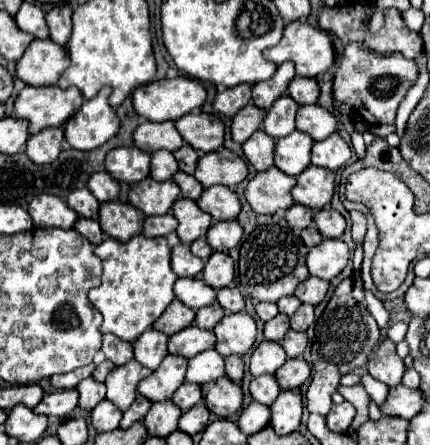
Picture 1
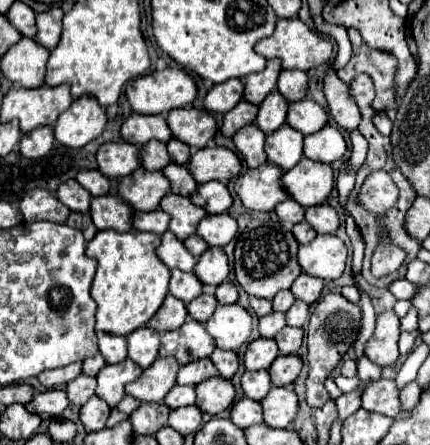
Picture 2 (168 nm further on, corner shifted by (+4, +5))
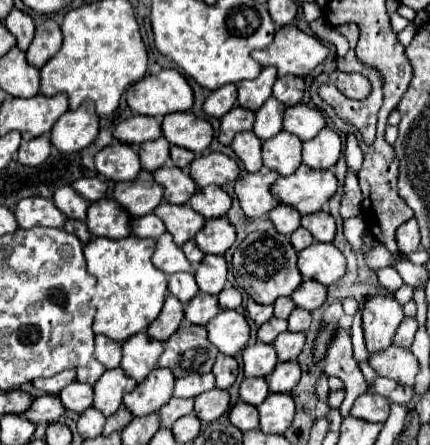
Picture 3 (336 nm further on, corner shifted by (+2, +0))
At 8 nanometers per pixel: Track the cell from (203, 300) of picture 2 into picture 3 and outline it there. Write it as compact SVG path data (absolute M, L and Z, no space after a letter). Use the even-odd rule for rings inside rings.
M200 292L184 306L184 312L186 312L186 320L188 322L206 326L220 312L220 306L218 306L216 296Z

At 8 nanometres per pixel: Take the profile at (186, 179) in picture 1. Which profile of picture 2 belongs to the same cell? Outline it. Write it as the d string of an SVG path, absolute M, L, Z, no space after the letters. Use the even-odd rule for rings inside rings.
M168 163L164 169L162 169L162 173L170 179L170 183L172 183L172 193L176 193L176 195L184 195L184 197L188 197L188 195L192 195L194 191L196 191L196 181L194 181L194 177L190 175L190 171L186 169L186 165L176 165L176 163Z

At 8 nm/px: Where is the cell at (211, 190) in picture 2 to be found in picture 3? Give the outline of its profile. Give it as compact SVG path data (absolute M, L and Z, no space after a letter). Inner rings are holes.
M206 186L206 188L198 188L188 204L204 218L222 218L228 214L232 206L232 198L218 186Z

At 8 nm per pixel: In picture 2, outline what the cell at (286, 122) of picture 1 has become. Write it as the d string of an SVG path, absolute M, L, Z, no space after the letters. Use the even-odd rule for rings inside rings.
M272 91L258 107L256 125L268 135L286 123L286 111L288 111L288 101L278 91Z

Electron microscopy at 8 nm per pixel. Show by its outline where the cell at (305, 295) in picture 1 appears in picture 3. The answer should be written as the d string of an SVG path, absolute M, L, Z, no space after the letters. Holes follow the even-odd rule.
M302 280L302 284L292 292L290 298L296 306L312 312L326 302L326 286L322 286L318 280Z

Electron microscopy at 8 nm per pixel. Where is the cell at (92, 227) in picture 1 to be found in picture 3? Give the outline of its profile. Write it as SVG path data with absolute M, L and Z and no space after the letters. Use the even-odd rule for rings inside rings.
M68 220L68 222L64 224L64 230L66 230L66 232L70 232L70 234L76 234L76 236L80 238L80 242L82 242L82 244L88 244L88 242L90 242L90 232L88 232L88 228L86 228L86 224L84 224L84 222Z

